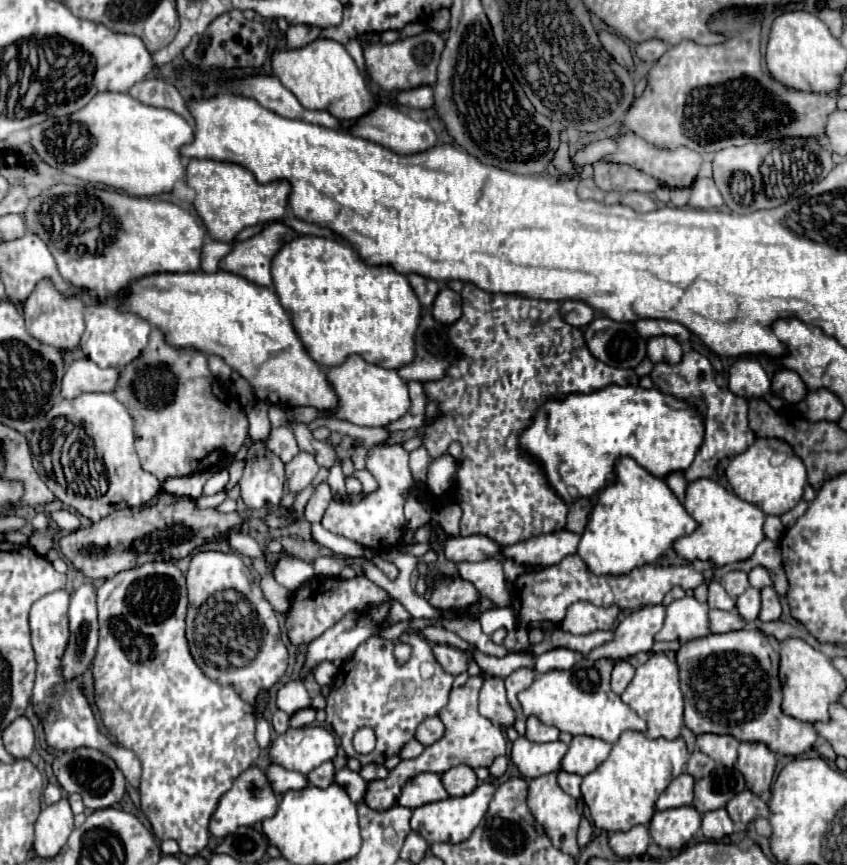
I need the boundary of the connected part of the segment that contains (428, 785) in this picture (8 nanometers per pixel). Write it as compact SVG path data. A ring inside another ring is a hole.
M417 774L401 790L397 804L413 810L413 808L419 808L421 804L429 804L429 802L437 802L437 800L445 800L445 798L447 798L447 792L441 784L439 774Z

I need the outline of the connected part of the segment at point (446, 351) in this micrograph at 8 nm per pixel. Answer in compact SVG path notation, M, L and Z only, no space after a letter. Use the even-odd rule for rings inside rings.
M425 314L415 334L417 354L415 360L399 368L399 376L405 382L437 382L445 376L447 368L457 360L457 348L449 342L443 324L435 322L431 314Z

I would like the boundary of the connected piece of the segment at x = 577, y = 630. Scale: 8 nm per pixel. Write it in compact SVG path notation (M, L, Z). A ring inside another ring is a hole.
M577 602L567 608L567 616L559 624L561 630L571 634L589 634L593 630L613 630L621 608L597 608L589 602Z

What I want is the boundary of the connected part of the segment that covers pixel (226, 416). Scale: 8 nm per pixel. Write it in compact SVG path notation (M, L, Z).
M153 326L145 352L125 366L115 388L117 400L125 404L135 420L135 450L141 460L141 468L165 480L167 476L189 476L193 472L205 472L223 464L225 458L237 454L247 438L247 416L239 402L225 398L217 386L217 378L207 366L207 354L193 348L175 348L167 344L163 332Z

